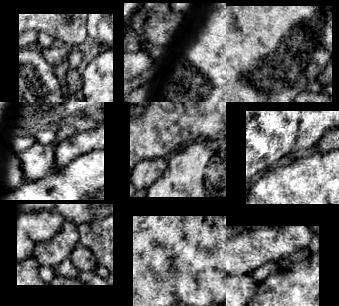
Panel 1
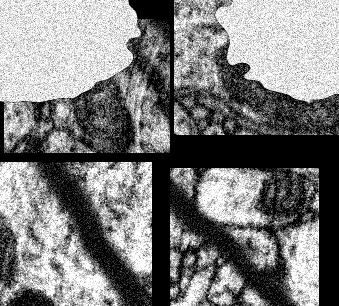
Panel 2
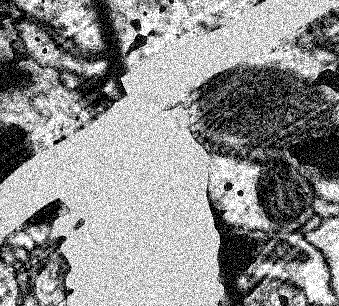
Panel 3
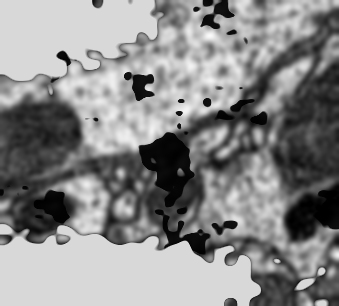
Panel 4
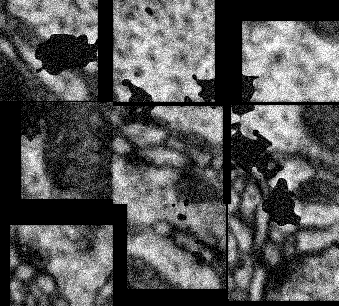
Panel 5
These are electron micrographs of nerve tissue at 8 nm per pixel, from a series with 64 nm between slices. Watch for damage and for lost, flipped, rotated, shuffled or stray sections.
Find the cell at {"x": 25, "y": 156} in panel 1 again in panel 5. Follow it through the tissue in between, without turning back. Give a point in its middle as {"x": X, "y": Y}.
{"x": 252, "y": 200}

